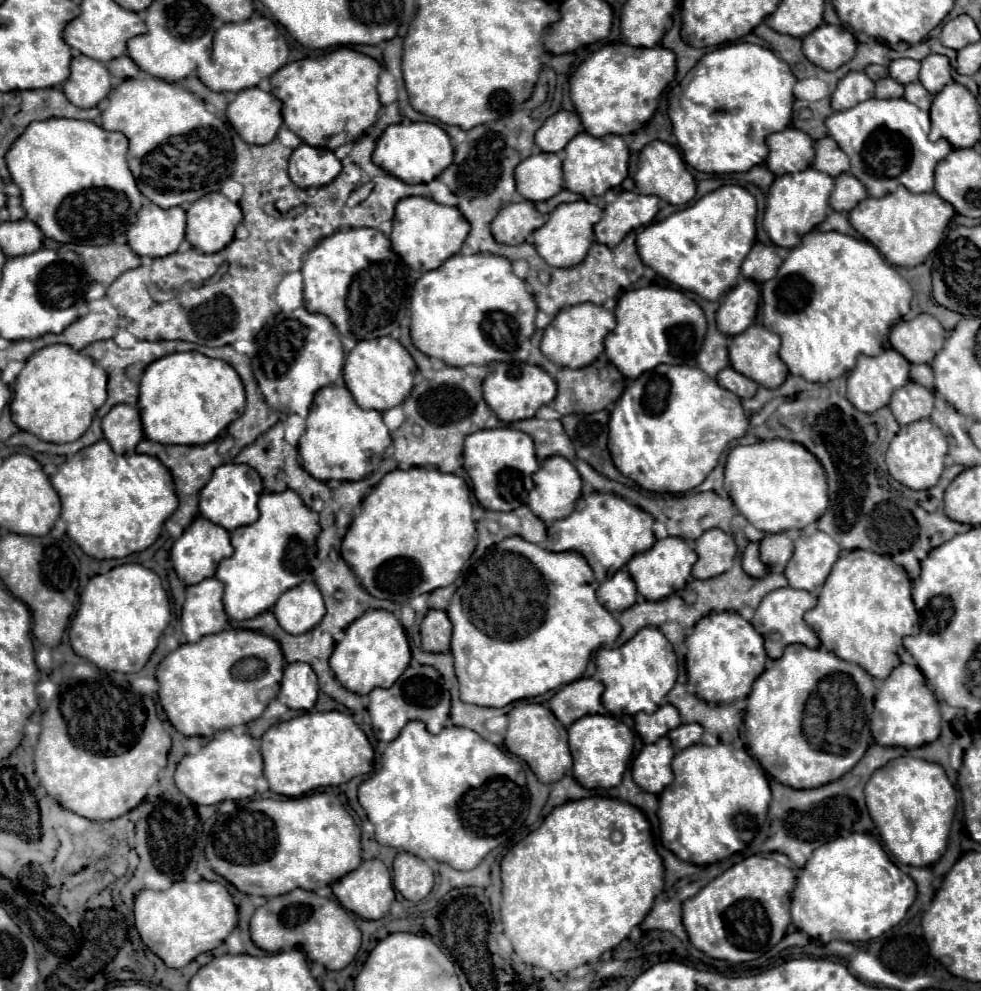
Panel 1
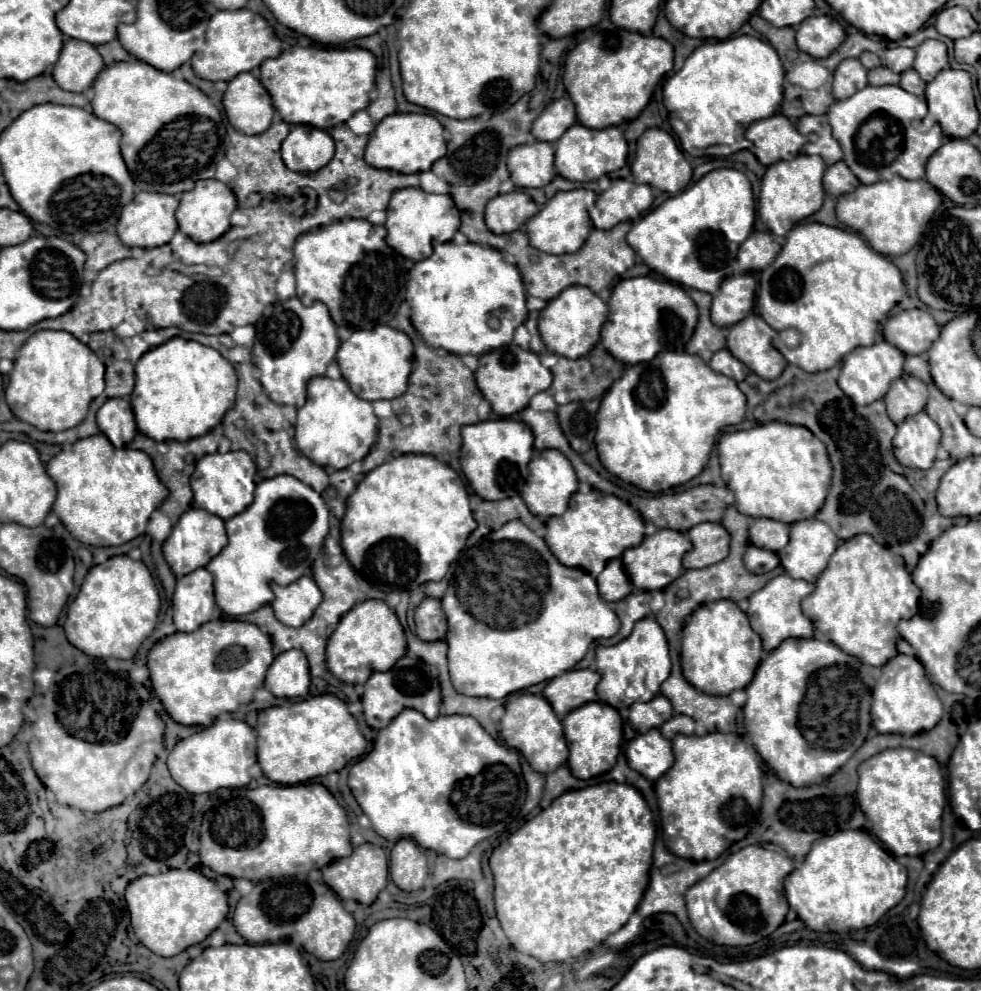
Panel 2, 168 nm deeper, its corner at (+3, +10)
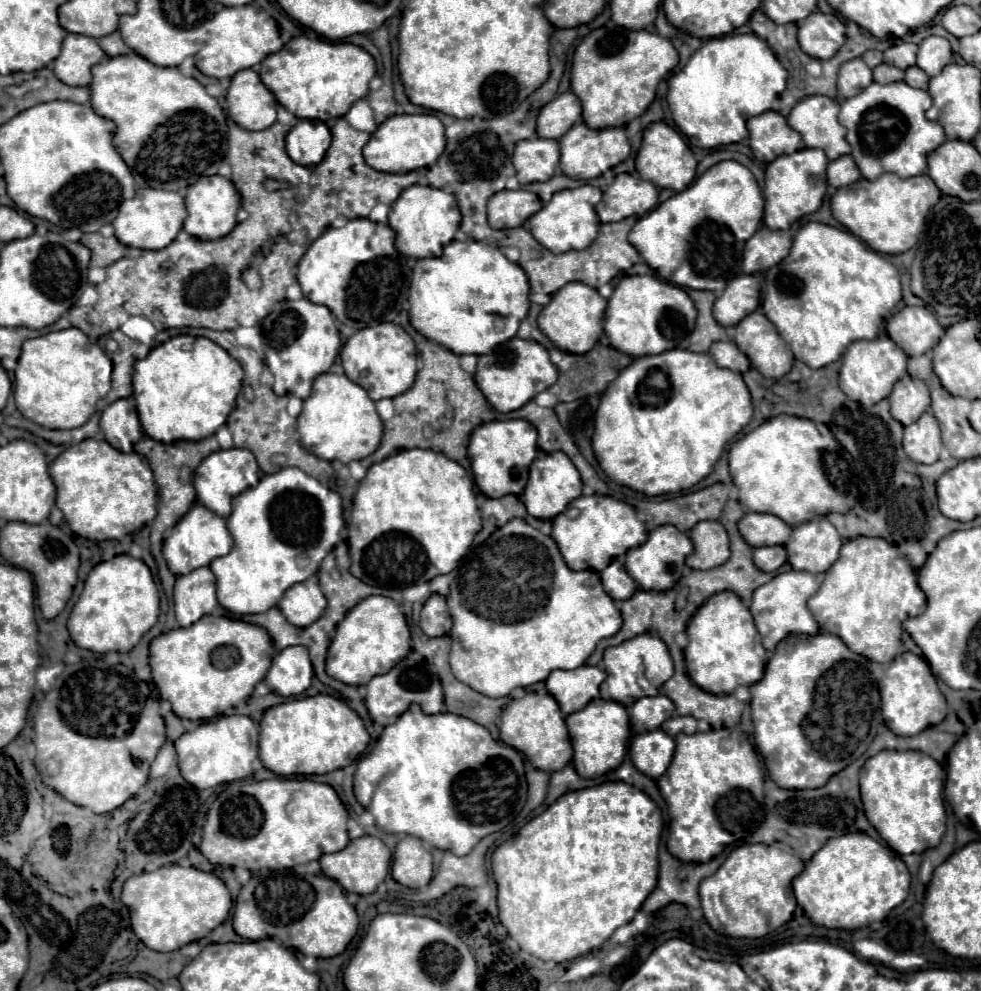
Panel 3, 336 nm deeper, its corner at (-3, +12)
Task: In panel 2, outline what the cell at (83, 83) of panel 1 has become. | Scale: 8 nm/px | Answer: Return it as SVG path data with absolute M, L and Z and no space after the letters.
M66 39L60 57L54 63L52 77L64 91L82 93L94 83L102 69L104 61L94 45L78 39Z

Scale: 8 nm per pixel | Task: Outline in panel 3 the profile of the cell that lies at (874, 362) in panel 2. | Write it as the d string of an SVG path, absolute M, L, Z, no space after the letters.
M874 339L874 341L854 341L844 357L840 369L840 389L862 407L870 407L880 399L886 399L894 387L894 383L906 373L906 353L894 345L890 339Z

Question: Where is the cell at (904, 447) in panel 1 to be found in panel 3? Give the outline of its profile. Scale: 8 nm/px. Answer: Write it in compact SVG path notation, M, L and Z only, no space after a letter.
M926 411L916 423L904 429L904 453L916 463L936 463L942 451L940 425L936 417Z

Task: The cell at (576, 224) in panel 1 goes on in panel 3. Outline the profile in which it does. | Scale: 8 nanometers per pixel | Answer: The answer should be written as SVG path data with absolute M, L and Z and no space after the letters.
M582 185L576 189L558 191L534 217L528 219L528 229L532 231L536 241L552 253L586 249L596 239L596 233L600 227L600 219L594 211L594 207L600 199L602 199L602 191L592 185Z

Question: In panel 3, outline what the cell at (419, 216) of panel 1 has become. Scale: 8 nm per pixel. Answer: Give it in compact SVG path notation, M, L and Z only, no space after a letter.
M410 185L390 207L388 225L396 231L396 249L414 259L424 257L440 257L442 247L454 239L454 233L460 227L460 209L456 197L442 189L434 189L430 185Z

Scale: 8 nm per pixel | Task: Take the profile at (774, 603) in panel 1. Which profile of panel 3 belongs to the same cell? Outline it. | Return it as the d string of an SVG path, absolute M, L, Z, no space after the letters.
M786 571L776 575L772 581L766 585L758 587L754 591L754 599L750 605L752 617L756 621L756 627L762 635L762 643L768 651L774 651L774 647L790 633L806 633L806 635L816 635L818 633L818 623L812 617L812 613L806 607L806 601L820 589L820 579L816 583L816 577L806 573L806 571Z

